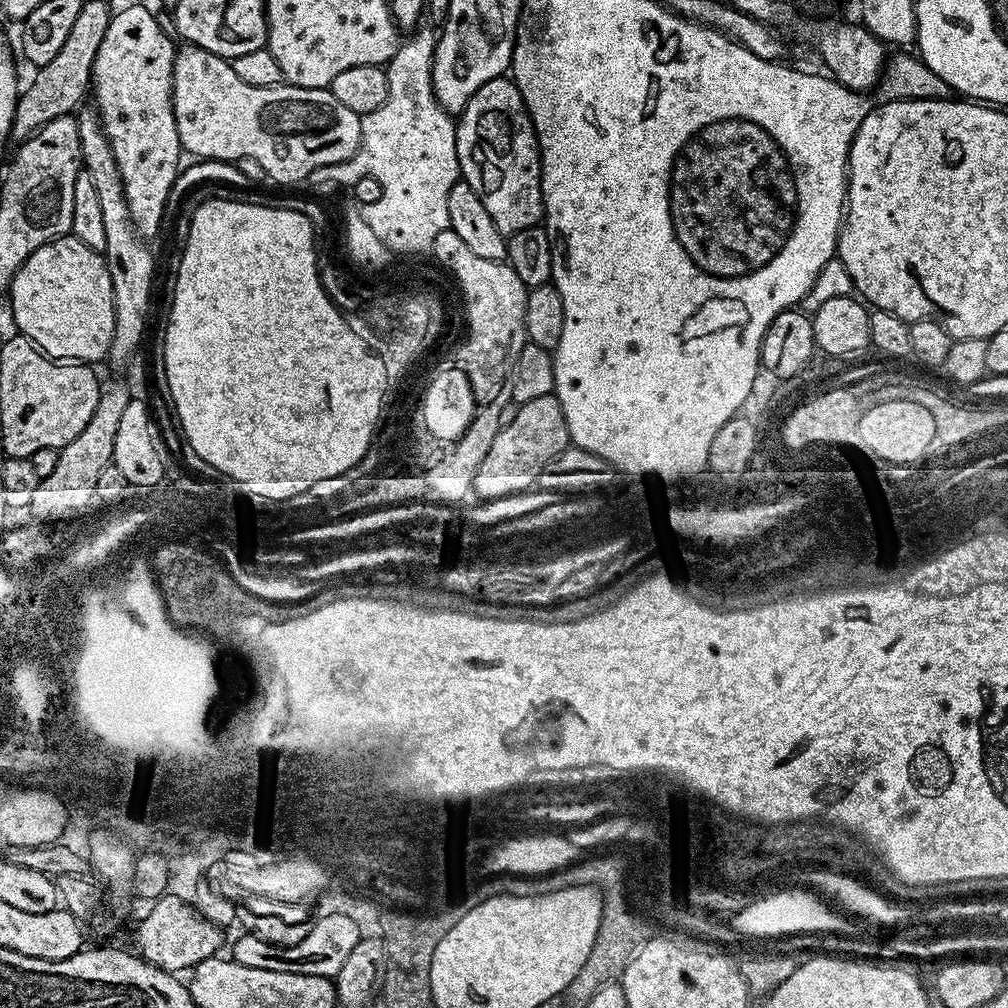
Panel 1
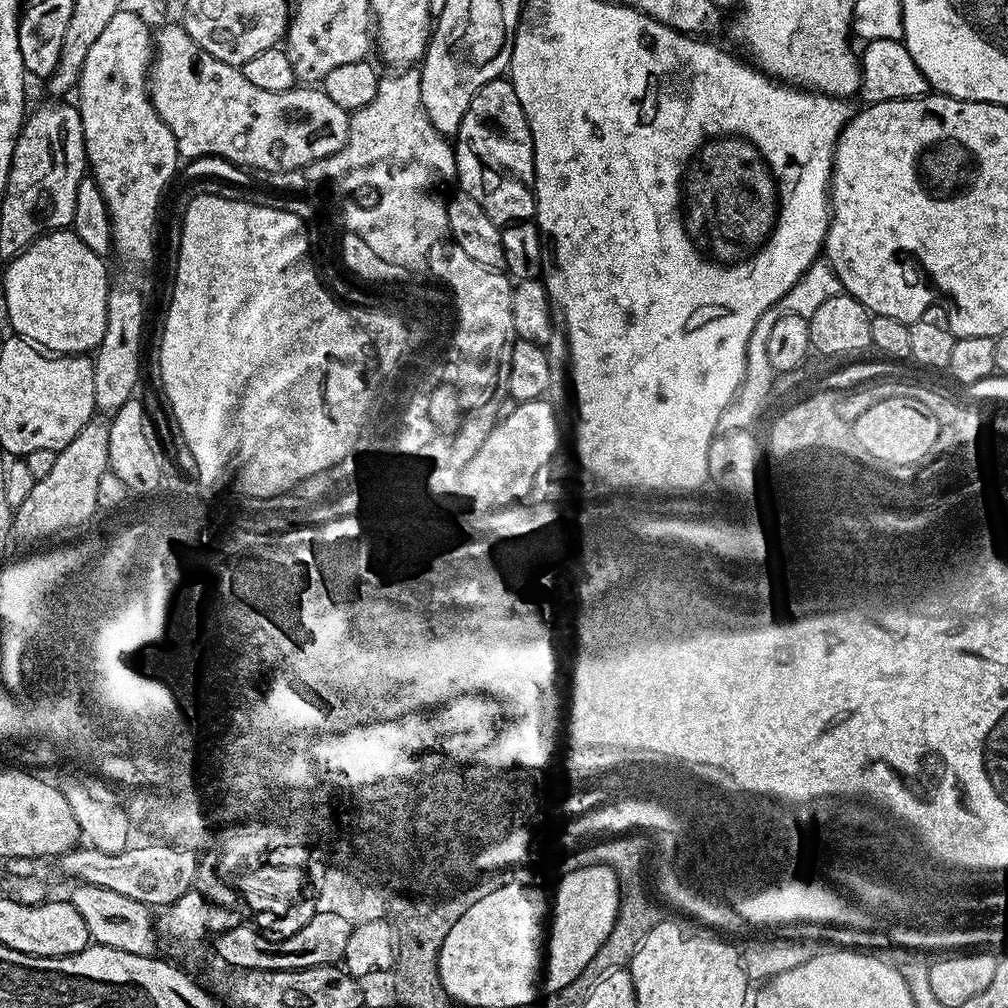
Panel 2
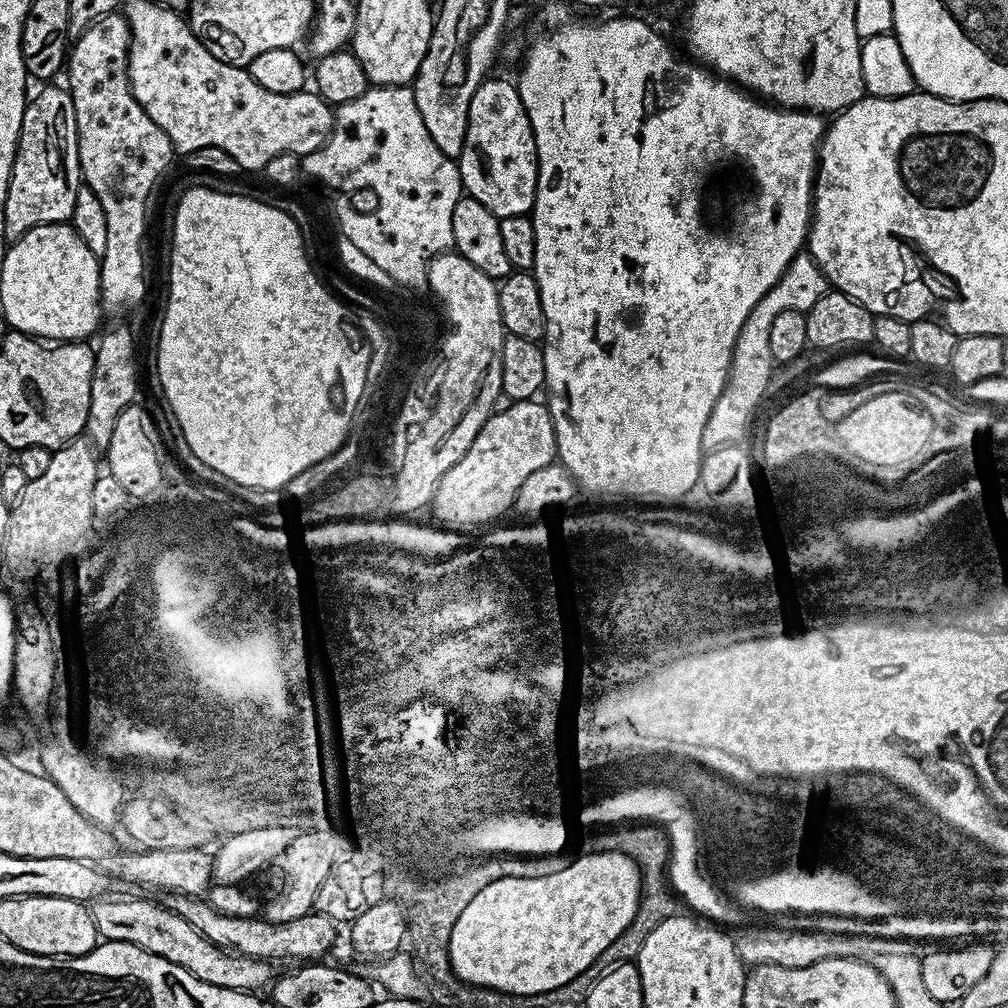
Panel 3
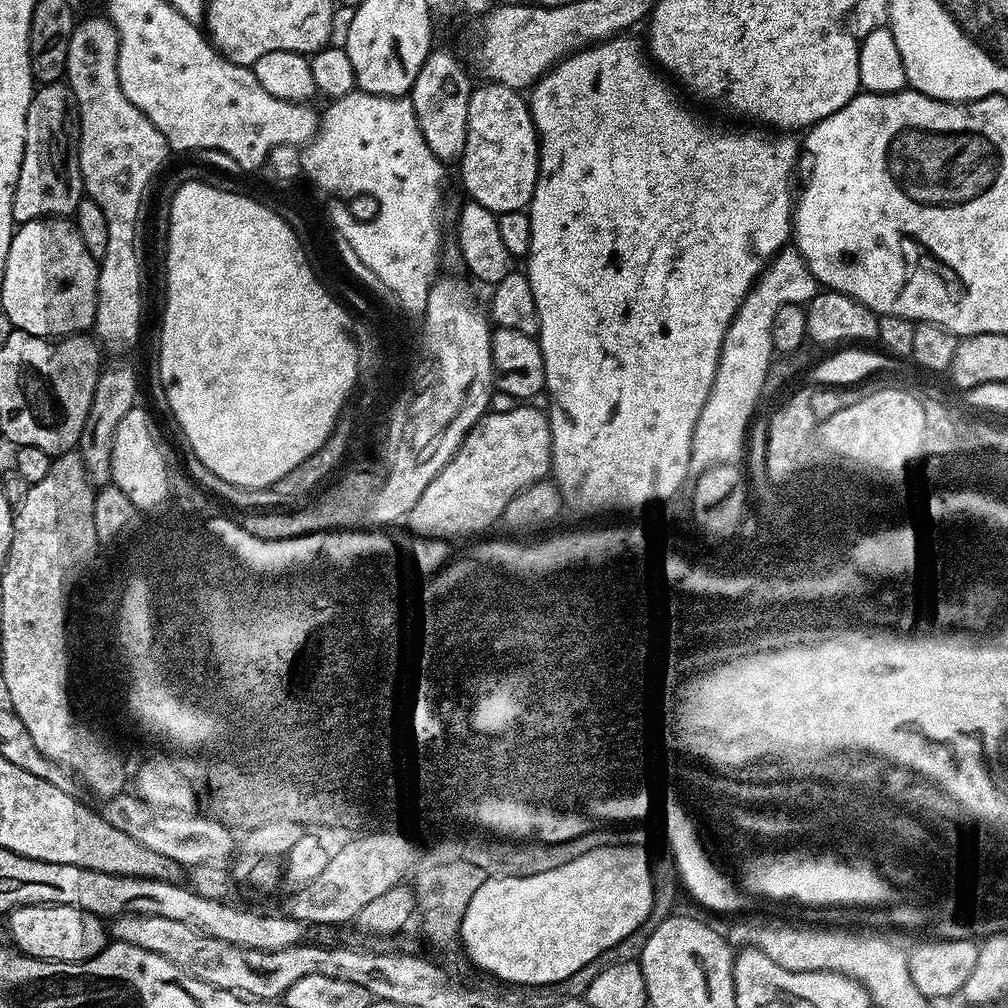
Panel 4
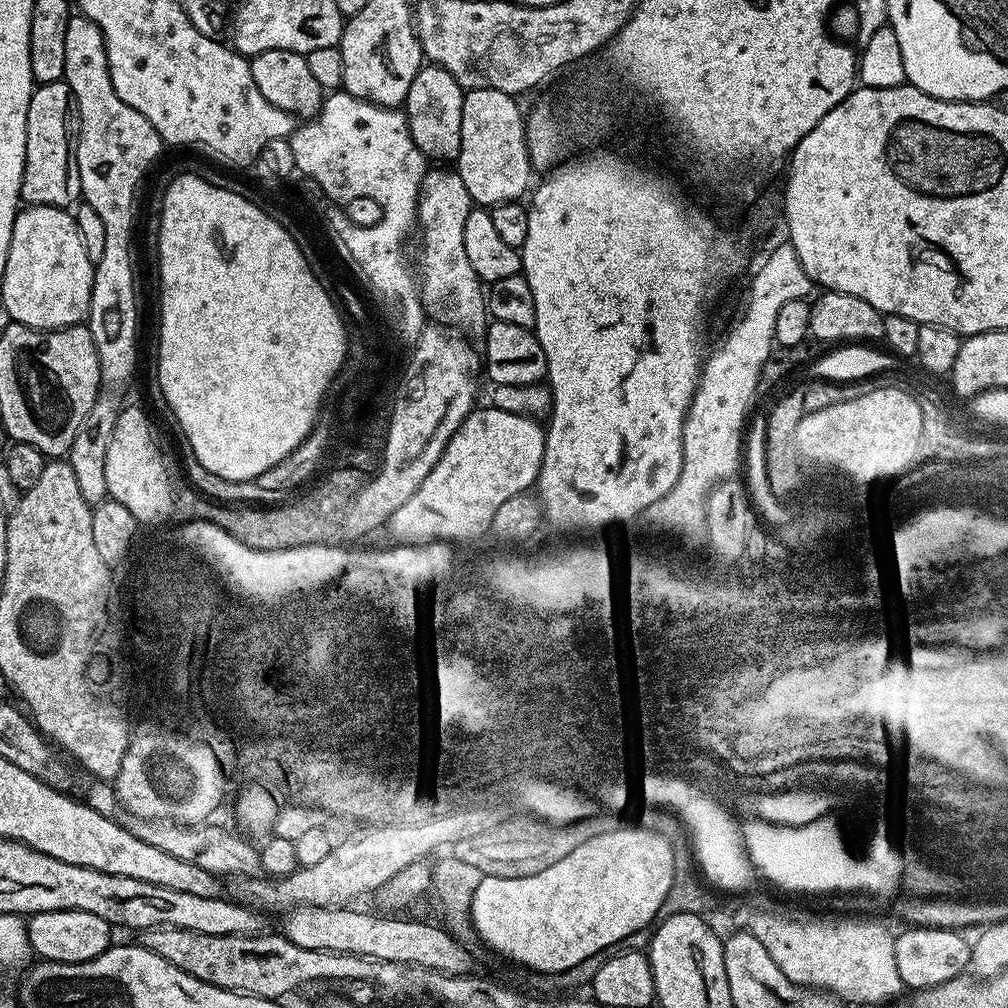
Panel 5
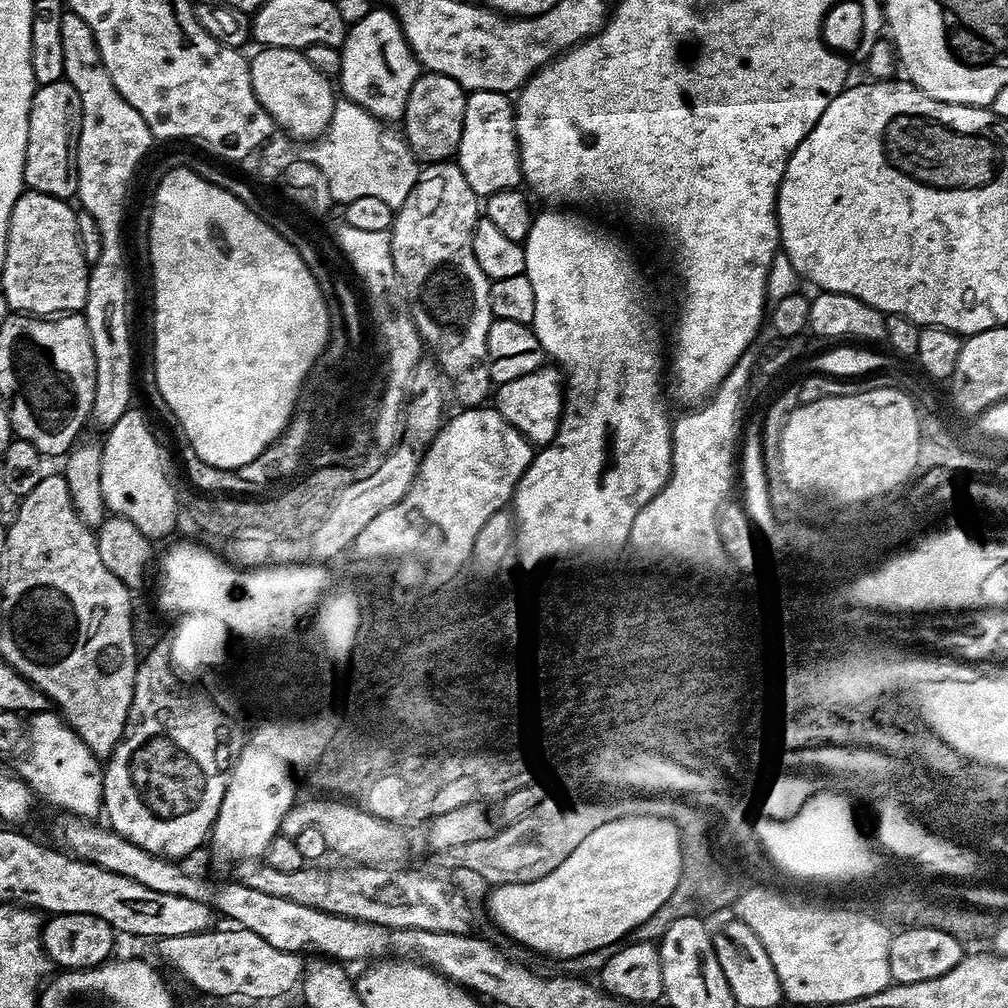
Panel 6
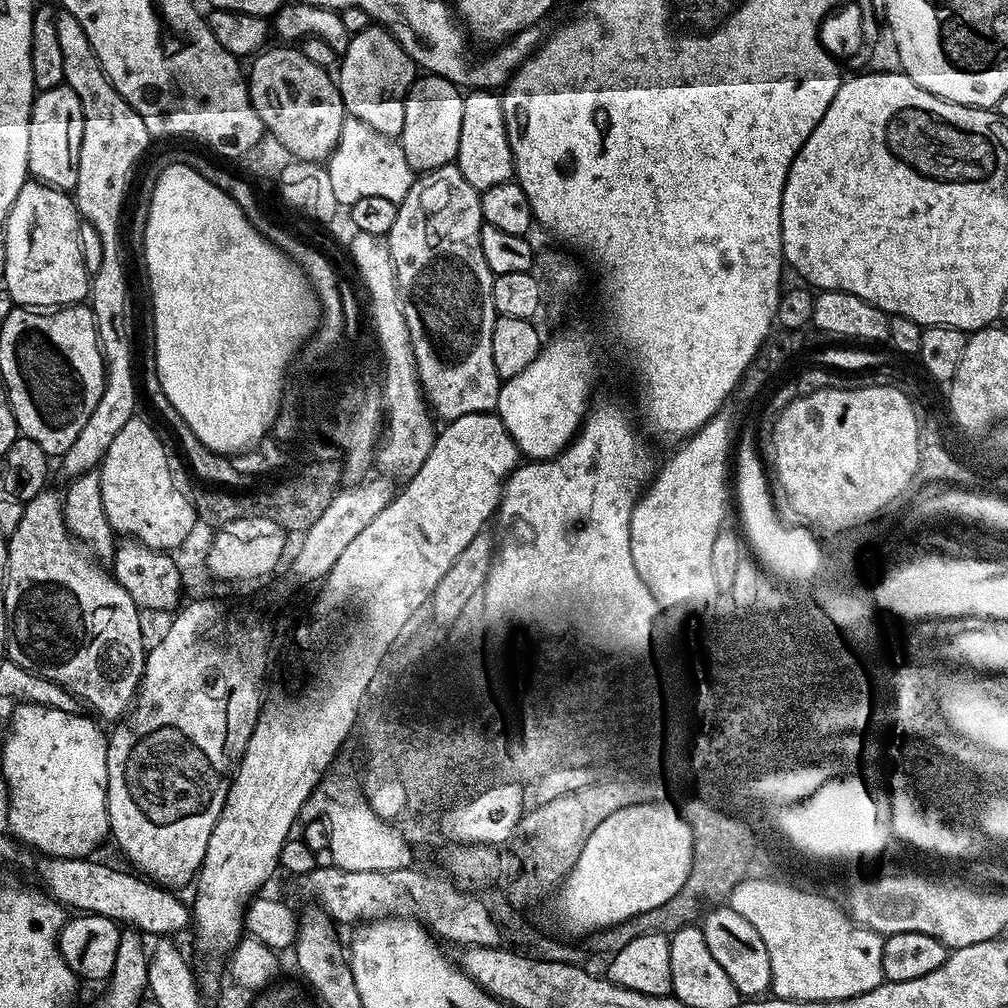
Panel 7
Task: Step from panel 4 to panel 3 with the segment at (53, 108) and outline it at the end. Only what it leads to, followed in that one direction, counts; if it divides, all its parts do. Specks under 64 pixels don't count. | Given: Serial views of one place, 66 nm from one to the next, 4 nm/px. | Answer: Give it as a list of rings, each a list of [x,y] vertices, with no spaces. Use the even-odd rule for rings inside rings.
[[[52,86],[41,87],[44,89],[36,97],[33,95],[24,106],[22,130],[16,143],[16,157],[10,174],[10,186],[6,190],[6,206],[2,210],[4,236],[5,241],[8,242],[22,238],[30,230],[34,230],[34,226],[71,221],[74,198],[78,198],[78,190],[82,187],[80,159],[78,158],[78,130],[72,94],[64,86],[48,87]]]

